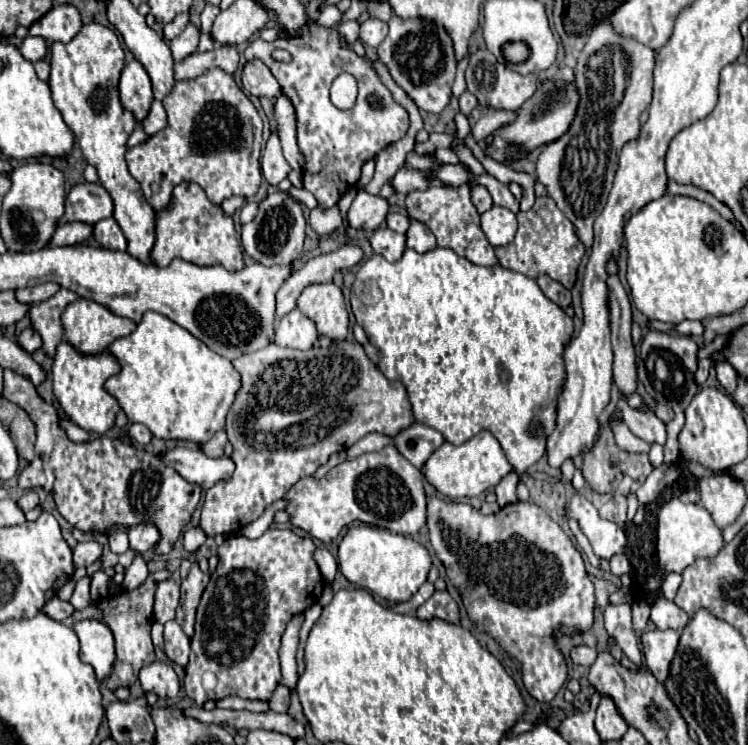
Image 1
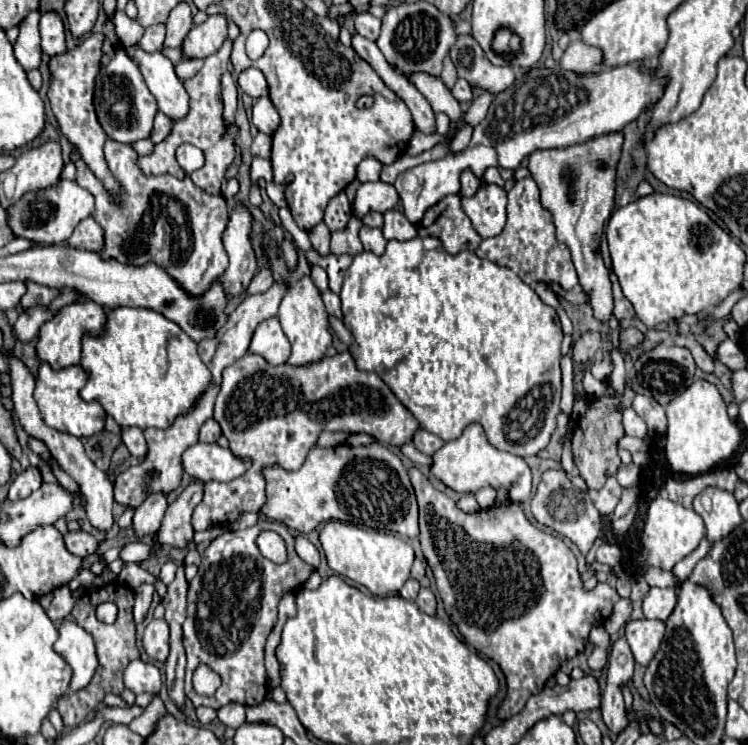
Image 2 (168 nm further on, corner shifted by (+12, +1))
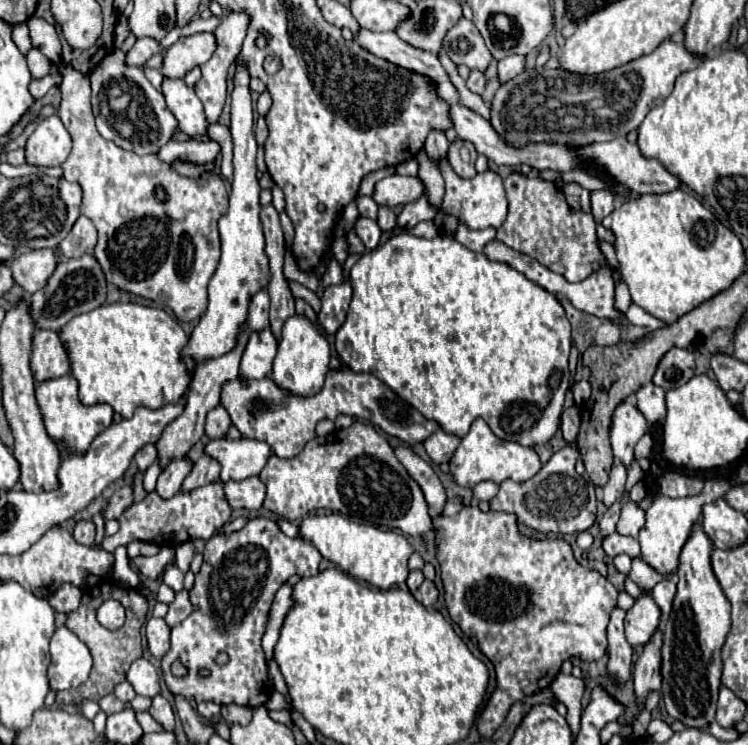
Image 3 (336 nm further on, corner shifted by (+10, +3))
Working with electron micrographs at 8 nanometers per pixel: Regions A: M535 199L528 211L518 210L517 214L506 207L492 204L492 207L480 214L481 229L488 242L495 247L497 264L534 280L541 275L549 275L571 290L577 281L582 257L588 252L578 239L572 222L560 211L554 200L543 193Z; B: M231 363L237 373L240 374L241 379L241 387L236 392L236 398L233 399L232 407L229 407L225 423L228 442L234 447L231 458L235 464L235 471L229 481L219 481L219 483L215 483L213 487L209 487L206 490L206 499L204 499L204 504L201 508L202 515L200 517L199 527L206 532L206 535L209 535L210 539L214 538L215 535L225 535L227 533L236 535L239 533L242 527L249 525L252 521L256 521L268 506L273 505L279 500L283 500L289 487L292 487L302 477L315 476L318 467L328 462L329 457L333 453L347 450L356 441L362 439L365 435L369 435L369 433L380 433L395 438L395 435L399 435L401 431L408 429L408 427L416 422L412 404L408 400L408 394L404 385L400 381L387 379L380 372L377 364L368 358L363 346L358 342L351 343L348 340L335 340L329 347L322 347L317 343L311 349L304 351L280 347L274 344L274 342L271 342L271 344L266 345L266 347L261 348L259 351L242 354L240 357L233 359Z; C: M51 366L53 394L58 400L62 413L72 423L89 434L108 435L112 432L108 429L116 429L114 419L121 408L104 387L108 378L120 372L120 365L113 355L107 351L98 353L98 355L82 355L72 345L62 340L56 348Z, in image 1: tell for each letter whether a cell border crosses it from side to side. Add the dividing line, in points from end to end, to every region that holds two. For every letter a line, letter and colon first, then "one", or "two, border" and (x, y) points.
A: two, border (517, 214), (516, 231), (513, 239), (506, 244), (495, 247)
B: one
C: one

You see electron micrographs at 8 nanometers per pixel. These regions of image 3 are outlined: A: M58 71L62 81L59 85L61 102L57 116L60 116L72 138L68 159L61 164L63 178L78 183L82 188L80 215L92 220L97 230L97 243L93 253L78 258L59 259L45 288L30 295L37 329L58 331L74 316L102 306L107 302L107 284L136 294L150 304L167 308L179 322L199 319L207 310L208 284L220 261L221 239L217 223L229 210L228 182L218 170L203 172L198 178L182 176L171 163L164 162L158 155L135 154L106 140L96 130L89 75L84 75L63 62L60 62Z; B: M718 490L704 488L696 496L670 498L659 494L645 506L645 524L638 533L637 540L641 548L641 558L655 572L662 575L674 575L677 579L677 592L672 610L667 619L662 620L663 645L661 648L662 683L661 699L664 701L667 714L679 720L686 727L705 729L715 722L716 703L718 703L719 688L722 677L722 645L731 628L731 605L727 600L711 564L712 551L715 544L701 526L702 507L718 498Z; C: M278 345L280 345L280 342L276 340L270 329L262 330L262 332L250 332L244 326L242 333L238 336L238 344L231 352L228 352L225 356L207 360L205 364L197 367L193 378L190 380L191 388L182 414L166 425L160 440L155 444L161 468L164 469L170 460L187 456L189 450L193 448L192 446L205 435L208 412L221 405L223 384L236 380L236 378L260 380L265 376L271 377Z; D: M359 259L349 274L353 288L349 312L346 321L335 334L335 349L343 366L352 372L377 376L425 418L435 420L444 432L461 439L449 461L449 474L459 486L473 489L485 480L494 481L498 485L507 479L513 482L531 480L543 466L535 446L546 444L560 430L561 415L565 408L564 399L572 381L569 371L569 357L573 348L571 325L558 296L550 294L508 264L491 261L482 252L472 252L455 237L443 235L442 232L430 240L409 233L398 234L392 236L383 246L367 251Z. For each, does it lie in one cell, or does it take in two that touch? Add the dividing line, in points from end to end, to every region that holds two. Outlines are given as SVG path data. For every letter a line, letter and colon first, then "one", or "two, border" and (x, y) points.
A: two, border (93, 253), (101, 268), (108, 283)
B: two, border (700, 521), (697, 521), (689, 530), (689, 534), (679, 553), (677, 568), (674, 574)
C: two, border (250, 332), (241, 352), (237, 371), (238, 377)
D: two, border (461, 439), (469, 429), (469, 426), (479, 416), (495, 435), (534, 447)

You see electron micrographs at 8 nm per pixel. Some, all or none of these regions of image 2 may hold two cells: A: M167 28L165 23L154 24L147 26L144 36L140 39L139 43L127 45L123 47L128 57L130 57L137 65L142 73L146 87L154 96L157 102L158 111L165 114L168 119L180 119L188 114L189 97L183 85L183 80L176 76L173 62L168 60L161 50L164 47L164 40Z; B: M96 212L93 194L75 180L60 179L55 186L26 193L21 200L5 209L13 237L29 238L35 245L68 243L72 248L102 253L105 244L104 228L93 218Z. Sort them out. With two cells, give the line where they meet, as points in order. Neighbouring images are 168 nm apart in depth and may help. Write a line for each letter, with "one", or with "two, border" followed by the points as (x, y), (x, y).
A: two, border (139, 42), (140, 47), (148, 52), (160, 51)
B: two, border (92, 217), (89, 216), (82, 220), (73, 229), (67, 242)

